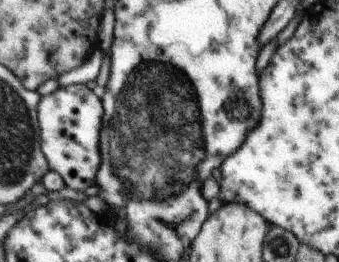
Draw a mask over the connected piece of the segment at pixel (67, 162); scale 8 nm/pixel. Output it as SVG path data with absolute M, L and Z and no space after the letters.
M68 85L58 87L56 92L41 96L37 106L38 120L41 132L41 149L47 158L49 168L58 171L66 186L74 190L86 190L95 184L95 176L101 165L100 133L103 104L99 92L88 89L86 85Z

